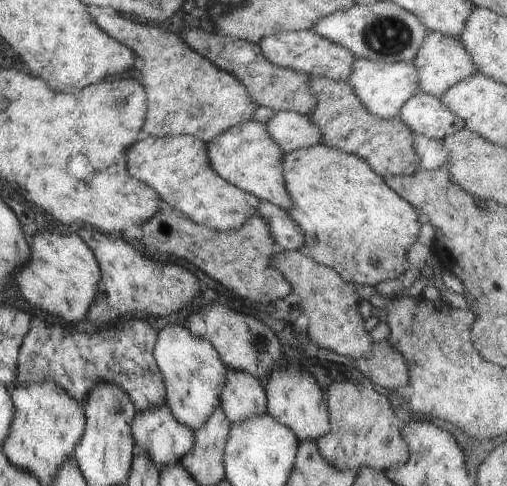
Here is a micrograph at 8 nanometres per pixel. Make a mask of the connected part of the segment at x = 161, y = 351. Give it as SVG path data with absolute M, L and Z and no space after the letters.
M177 323L158 330L154 358L162 373L166 403L173 417L193 432L197 431L220 406L221 393L225 387L226 365L220 360L209 339L201 339L199 335L188 331L186 325Z

